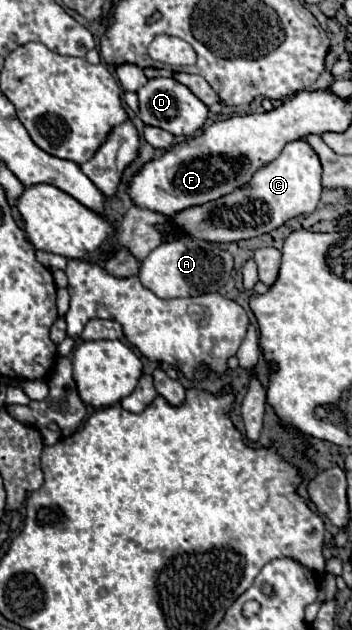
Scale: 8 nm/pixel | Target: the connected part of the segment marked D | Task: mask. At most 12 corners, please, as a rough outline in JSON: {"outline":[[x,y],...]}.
{"outline":[[149,79],[139,95],[145,125],[193,135],[207,107],[175,79]]}

